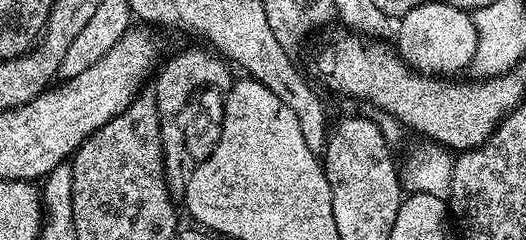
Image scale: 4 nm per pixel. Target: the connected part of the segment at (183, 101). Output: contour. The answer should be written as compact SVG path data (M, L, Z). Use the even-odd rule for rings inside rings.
M187 48L184 52L176 54L172 60L164 59L161 67L158 69L159 78L153 85L155 93L155 101L157 102L157 110L159 116L159 129L161 130L162 152L167 151L167 132L171 132L171 136L179 136L179 144L186 144L191 135L196 137L217 136L223 125L223 109L216 106L208 110L205 120L202 123L195 122L193 124L185 122L185 108L195 90L199 86L213 86L217 90L224 91L228 89L233 82L232 69L229 67L228 61L222 55L216 54L214 51L203 48Z

